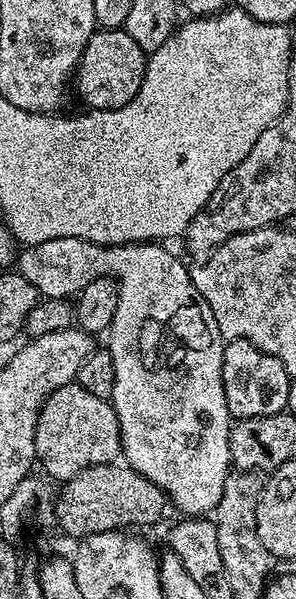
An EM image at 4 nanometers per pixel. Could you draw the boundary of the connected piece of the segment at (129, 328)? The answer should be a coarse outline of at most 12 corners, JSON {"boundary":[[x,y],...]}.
{"boundary":[[155,241],[24,246],[43,299],[118,283],[122,458],[187,517],[233,467],[225,340]]}

